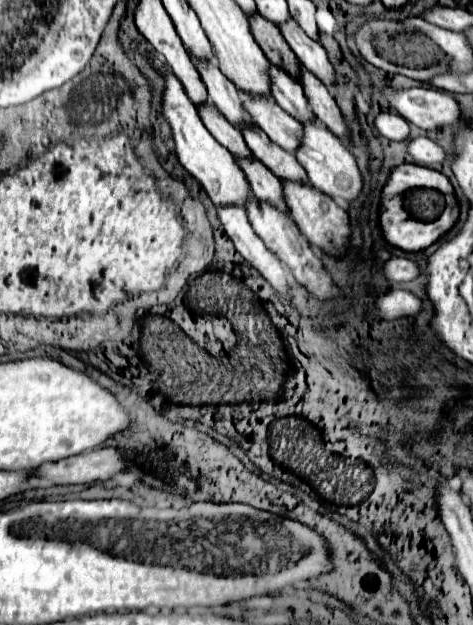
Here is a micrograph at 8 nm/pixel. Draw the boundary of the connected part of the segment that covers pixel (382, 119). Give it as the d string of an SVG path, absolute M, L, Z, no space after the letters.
M382 112L376 116L376 130L380 132L380 136L390 138L390 140L408 140L410 136L410 124L398 116L398 114L390 114L390 112Z

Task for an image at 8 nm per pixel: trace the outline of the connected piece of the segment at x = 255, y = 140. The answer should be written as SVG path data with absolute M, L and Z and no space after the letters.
M244 128L242 134L252 154L262 160L262 164L266 164L266 168L270 168L278 180L298 180L300 184L308 184L306 172L302 172L296 156L276 146L260 128Z

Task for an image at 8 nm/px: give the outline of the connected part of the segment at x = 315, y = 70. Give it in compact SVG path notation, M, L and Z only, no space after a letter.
M294 20L286 22L280 30L282 30L282 36L286 38L286 42L290 44L290 48L294 50L294 54L300 58L302 66L306 66L306 70L312 72L322 84L334 86L336 70L334 70L332 62L328 60L326 50L320 44L316 44L314 40L310 40Z

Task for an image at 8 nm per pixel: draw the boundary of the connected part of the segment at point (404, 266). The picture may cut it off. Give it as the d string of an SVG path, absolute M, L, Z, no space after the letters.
M392 258L386 262L384 270L386 270L386 278L396 280L396 282L408 282L420 276L418 264L410 258Z

